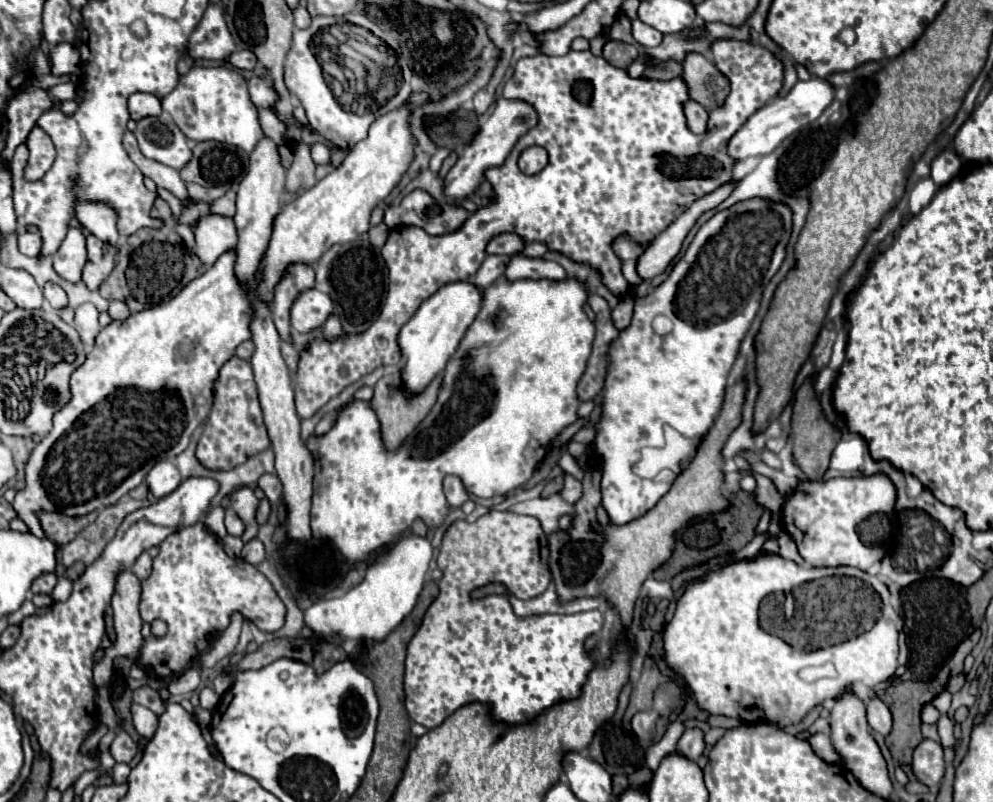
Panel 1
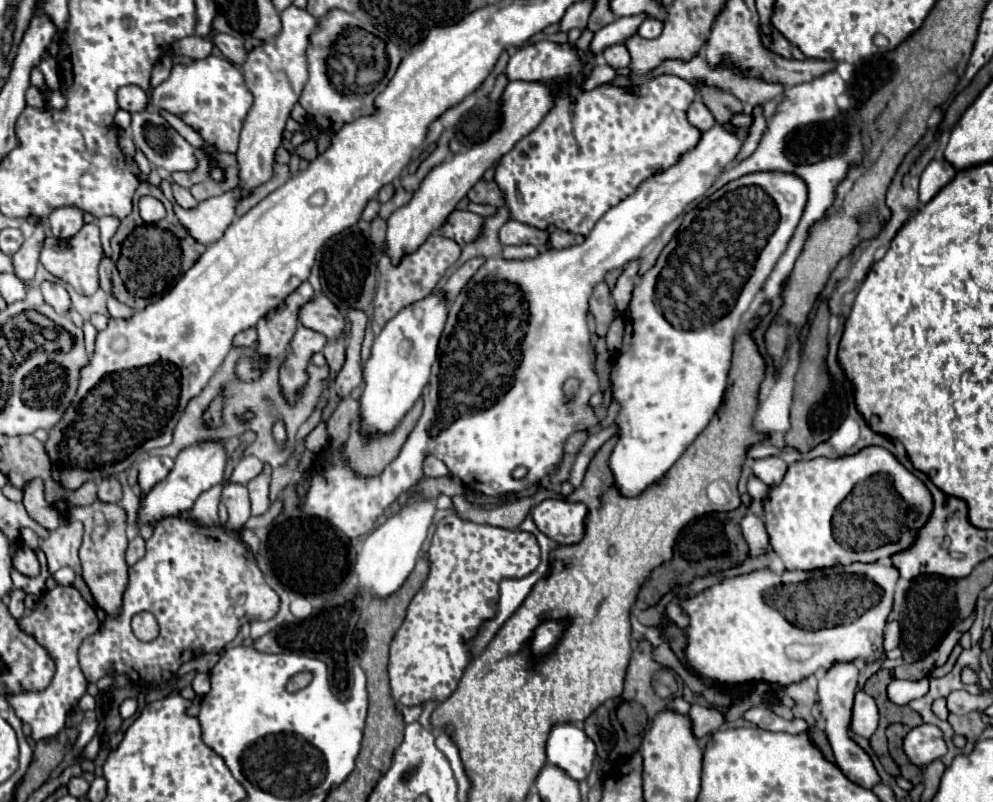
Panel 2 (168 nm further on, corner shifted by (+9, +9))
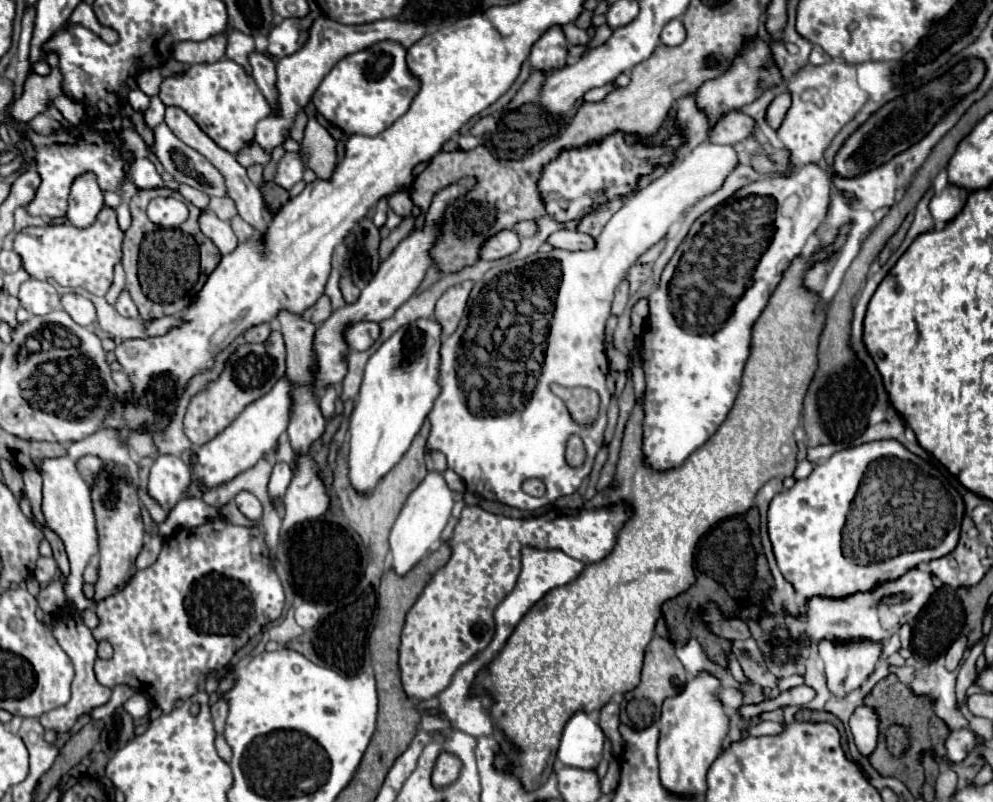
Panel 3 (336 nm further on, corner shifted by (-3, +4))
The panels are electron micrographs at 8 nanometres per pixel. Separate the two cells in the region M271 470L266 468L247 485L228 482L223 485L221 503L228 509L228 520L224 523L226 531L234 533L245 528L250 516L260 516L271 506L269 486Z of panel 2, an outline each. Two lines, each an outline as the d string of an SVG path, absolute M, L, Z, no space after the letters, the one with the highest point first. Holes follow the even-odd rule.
M266 468L258 477L247 483L252 516L263 515L271 506L271 503L269 503L270 478L271 470Z
M228 482L223 485L221 503L228 509L228 520L224 523L226 531L234 533L245 528L246 522L252 516L251 501L247 485Z

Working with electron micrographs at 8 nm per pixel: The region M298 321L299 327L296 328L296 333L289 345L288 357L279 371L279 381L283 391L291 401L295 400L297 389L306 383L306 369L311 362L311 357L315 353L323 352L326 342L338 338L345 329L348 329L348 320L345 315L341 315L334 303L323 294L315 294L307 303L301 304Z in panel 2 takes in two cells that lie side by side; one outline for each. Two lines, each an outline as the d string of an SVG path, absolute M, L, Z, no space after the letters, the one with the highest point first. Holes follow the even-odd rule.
M315 294L307 303L301 304L298 321L299 325L322 333L328 340L338 338L348 329L345 315L341 315L334 303L323 294Z
M302 325L296 328L296 333L289 345L288 357L279 371L279 381L289 400L295 400L297 389L306 383L306 369L311 362L311 357L315 353L323 352L328 341L322 333Z

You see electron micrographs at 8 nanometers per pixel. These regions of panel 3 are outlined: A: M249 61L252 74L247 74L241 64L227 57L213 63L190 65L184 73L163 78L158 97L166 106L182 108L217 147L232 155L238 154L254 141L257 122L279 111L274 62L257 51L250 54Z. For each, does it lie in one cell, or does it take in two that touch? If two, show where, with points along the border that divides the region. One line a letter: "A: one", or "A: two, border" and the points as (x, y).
A: two, border (251, 74), (256, 86), (273, 112)

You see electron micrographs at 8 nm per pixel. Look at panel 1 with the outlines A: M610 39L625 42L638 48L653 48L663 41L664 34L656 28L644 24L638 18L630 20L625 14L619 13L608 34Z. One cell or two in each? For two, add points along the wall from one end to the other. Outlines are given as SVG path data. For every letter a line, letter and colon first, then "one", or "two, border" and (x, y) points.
A: two, border (630, 20), (632, 37), (640, 47)

